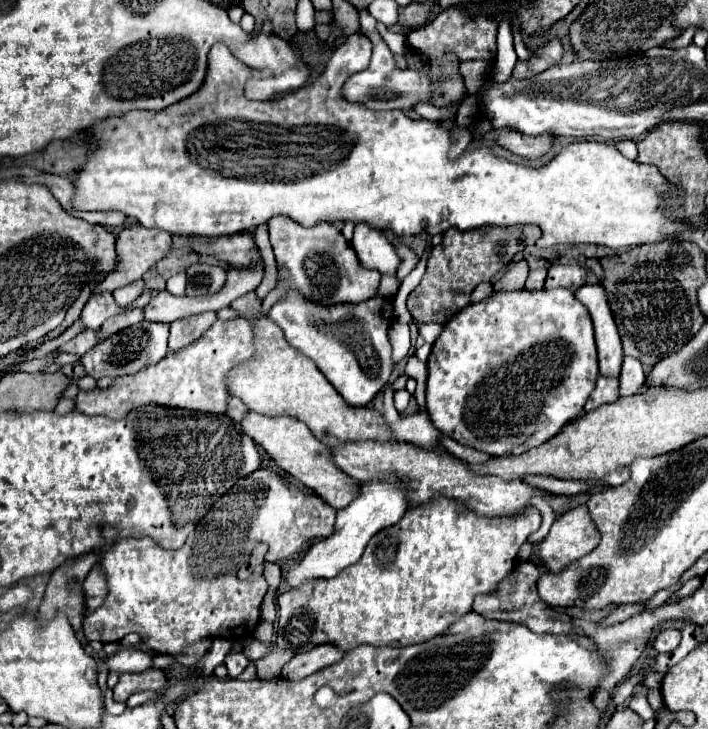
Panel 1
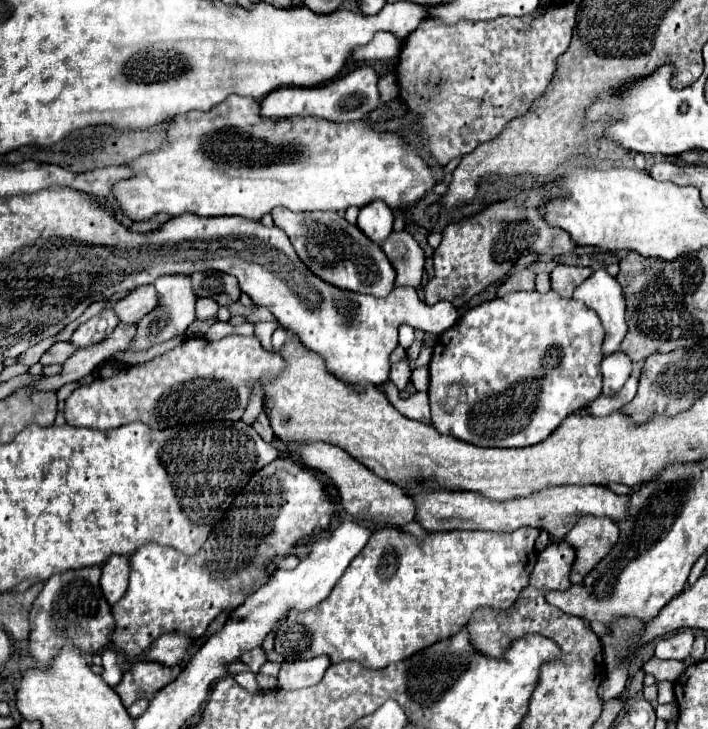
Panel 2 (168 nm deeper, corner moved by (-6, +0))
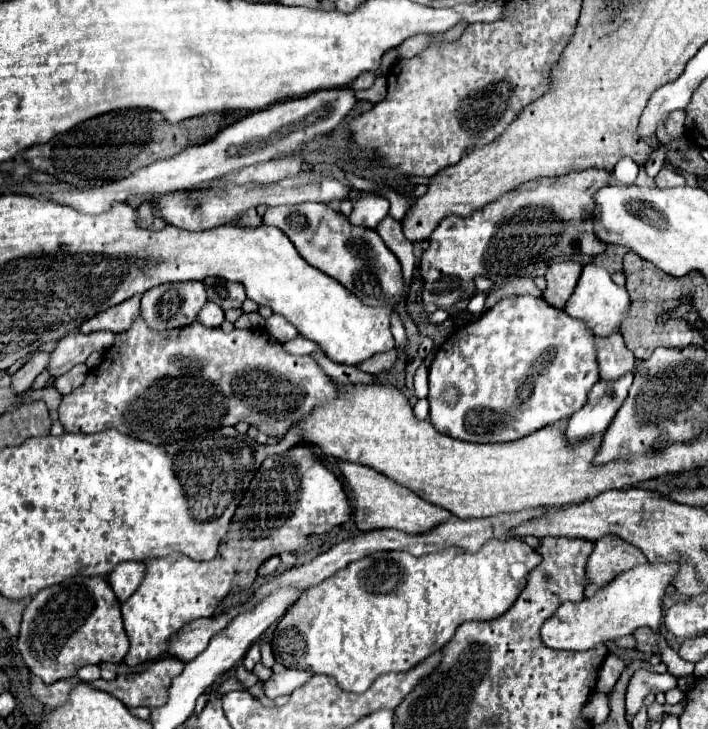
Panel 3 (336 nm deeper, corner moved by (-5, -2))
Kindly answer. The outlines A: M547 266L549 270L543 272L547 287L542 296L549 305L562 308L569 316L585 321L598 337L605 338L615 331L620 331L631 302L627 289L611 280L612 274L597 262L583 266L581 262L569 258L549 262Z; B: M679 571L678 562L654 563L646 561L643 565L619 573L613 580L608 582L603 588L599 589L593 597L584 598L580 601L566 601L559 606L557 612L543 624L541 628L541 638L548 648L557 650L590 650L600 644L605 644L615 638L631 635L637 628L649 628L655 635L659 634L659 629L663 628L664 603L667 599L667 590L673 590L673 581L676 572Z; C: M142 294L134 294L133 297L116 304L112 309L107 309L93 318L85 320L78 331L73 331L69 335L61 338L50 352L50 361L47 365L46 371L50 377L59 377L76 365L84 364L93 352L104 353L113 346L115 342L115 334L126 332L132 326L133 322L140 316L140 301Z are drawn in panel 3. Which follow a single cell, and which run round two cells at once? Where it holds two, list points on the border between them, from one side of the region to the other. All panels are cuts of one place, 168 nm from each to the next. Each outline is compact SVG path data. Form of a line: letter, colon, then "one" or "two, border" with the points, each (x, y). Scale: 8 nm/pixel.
A: two, border (583, 266), (576, 281), (576, 286), (562, 308)
B: one
C: two, border (78, 331), (87, 332), (108, 329), (114, 334)

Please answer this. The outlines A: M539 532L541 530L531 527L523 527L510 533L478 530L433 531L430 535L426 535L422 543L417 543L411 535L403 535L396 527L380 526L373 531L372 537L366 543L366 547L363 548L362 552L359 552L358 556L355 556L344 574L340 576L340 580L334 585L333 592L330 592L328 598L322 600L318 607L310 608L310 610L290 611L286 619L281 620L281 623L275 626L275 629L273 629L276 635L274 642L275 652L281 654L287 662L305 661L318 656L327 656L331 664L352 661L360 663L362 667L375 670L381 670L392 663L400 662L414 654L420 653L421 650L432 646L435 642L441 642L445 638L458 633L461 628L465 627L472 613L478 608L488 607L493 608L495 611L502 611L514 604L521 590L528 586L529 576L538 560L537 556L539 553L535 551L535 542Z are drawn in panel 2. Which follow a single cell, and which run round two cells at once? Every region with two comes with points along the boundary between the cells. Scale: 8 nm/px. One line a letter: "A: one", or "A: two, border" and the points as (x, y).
A: one

